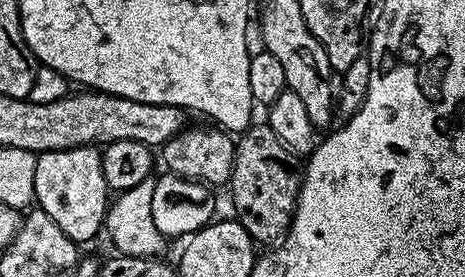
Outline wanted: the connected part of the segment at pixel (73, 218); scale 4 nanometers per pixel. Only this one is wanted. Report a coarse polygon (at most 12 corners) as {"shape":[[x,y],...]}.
{"shape":[[97,146],[36,158],[37,206],[79,245],[108,210]]}

